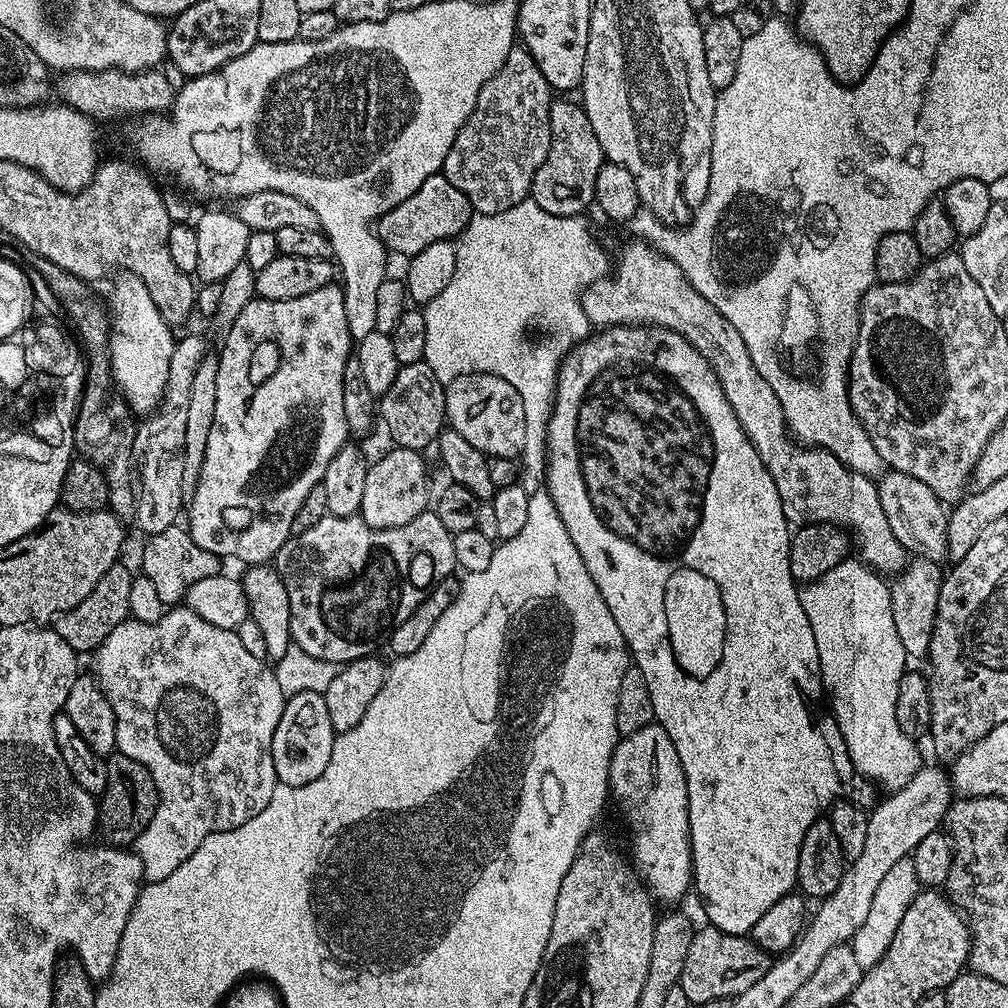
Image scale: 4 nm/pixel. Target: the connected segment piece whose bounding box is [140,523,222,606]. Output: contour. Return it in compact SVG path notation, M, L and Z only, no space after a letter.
M174 523L158 534L145 539L144 553L140 556L140 564L144 567L142 576L154 584L155 593L165 606L176 606L187 597L190 586L194 582L202 582L202 578L221 575L221 557L210 554L210 550L202 550L188 533L187 527Z

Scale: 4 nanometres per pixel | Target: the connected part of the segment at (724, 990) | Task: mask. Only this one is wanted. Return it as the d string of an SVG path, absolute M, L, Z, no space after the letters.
M711 926L697 927L692 933L690 951L682 965L680 985L686 993L689 1005L698 1002L714 1002L741 996L766 970L770 970L773 957L764 952L747 935L735 936Z

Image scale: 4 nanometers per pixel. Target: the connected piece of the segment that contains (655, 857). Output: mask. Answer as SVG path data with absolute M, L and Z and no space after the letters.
M658 723L647 724L642 726L634 734L623 737L617 743L612 752L612 761L610 762L610 774L608 775L608 790L613 801L620 803L620 808L629 816L630 819L636 820L636 860L634 859L634 868L638 873L643 885L657 901L665 900L668 906L672 906L675 900L683 898L693 887L692 883L692 847L690 846L690 826L688 825L688 791L686 790L686 774L682 774L682 762L678 762L678 750L674 750L674 742L670 742L670 734L662 730Z

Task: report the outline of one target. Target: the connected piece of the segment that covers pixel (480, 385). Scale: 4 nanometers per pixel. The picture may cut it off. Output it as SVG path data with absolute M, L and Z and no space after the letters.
M471 372L465 376L460 376L457 380L452 380L446 385L444 393L446 398L446 420L470 446L475 446L477 450L482 450L484 455L491 458L494 456L519 457L524 451L526 442L526 410L522 410L522 398L518 398L518 390L510 386L500 376L486 374L485 372Z

